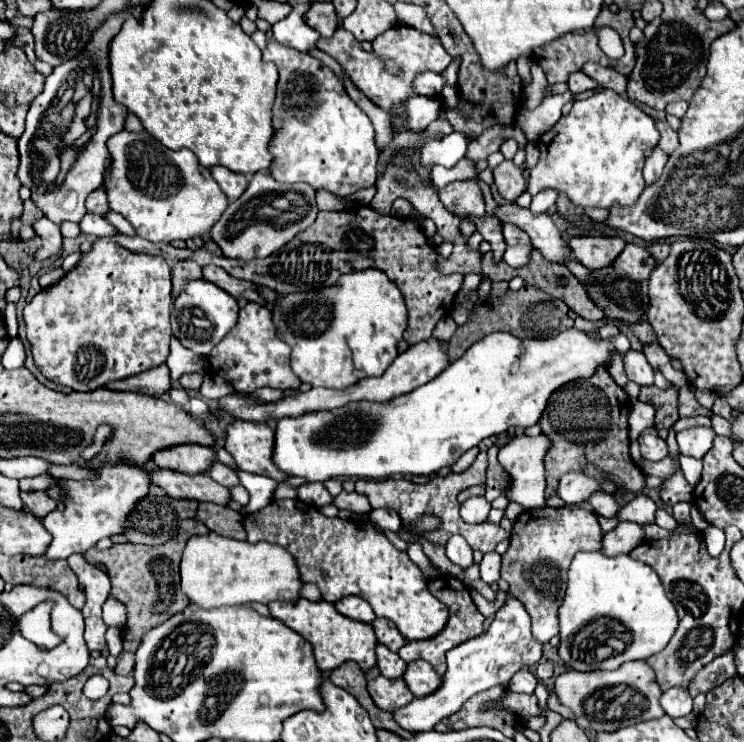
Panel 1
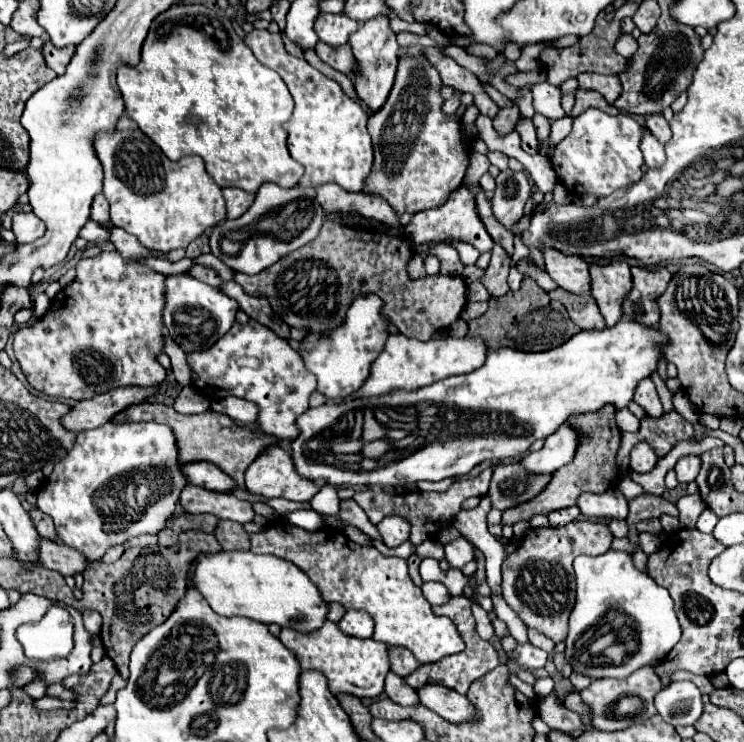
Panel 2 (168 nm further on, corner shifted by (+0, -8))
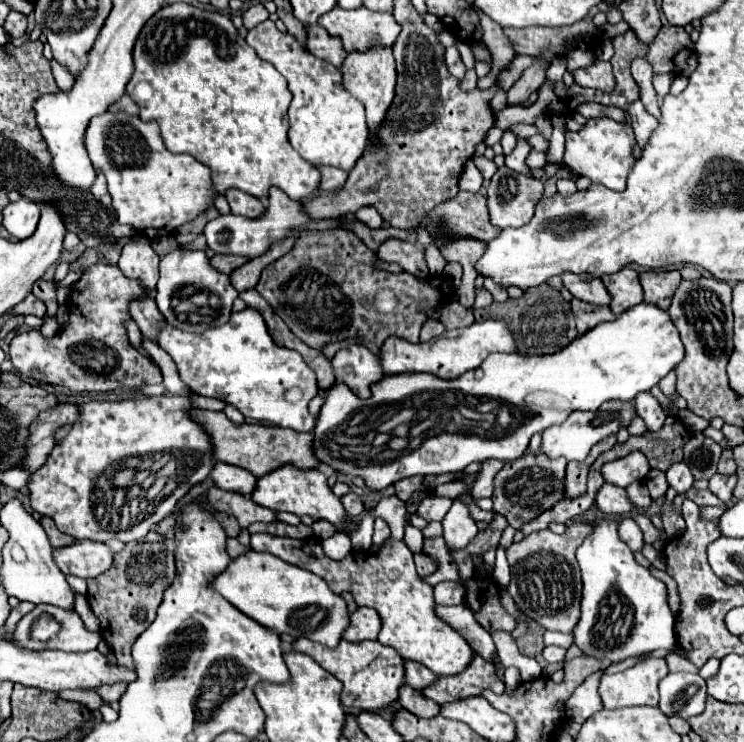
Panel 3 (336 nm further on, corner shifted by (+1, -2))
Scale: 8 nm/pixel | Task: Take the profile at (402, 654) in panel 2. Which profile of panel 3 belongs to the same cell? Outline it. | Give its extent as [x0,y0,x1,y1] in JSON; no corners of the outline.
[404,660,434,690]

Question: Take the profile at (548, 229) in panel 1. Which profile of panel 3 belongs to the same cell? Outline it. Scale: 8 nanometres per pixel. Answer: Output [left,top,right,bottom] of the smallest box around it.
[560,272,610,304]

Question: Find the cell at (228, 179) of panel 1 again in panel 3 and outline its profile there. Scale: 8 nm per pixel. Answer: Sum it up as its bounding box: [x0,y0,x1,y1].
[224,188,266,218]

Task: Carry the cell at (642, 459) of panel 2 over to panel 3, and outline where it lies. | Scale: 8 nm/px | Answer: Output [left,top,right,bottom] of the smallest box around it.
[602,452,650,488]

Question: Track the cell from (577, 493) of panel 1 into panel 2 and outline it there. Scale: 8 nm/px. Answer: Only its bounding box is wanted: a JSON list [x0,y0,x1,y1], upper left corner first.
[577,488,627,518]

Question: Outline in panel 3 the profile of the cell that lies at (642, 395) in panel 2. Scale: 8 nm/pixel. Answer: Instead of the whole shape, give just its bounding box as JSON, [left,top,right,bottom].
[634,392,666,430]

